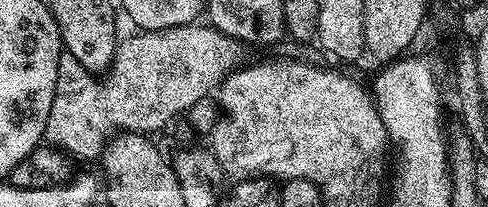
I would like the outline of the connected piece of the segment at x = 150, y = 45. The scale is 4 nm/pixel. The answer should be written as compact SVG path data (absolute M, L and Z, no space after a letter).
M208 23L180 25L179 27L171 27L170 29L150 29L148 31L137 31L134 34L134 37L129 37L126 41L124 38L118 42L116 53L113 56L113 62L111 64L113 83L98 81L97 78L99 77L94 72L85 69L73 55L62 52L61 58L59 59L59 67L57 68L57 78L55 79L55 95L51 103L51 115L47 115L47 127L45 128L44 140L48 144L69 153L74 158L91 159L93 157L98 158L102 154L108 137L113 132L124 131L126 133L153 135L156 129L164 130L173 118L188 114L191 103L199 103L199 99L210 96L214 92L212 89L241 61L241 49L243 50L242 42L236 41L235 38L229 37L226 33L220 33L220 31Z

